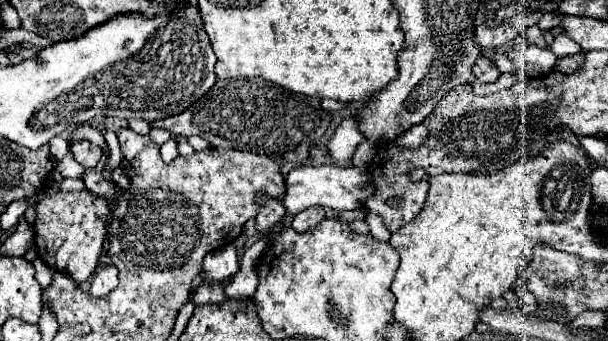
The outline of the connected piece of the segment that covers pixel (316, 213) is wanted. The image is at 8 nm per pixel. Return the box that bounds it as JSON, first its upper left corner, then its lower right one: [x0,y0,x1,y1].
[291,207,325,233]

